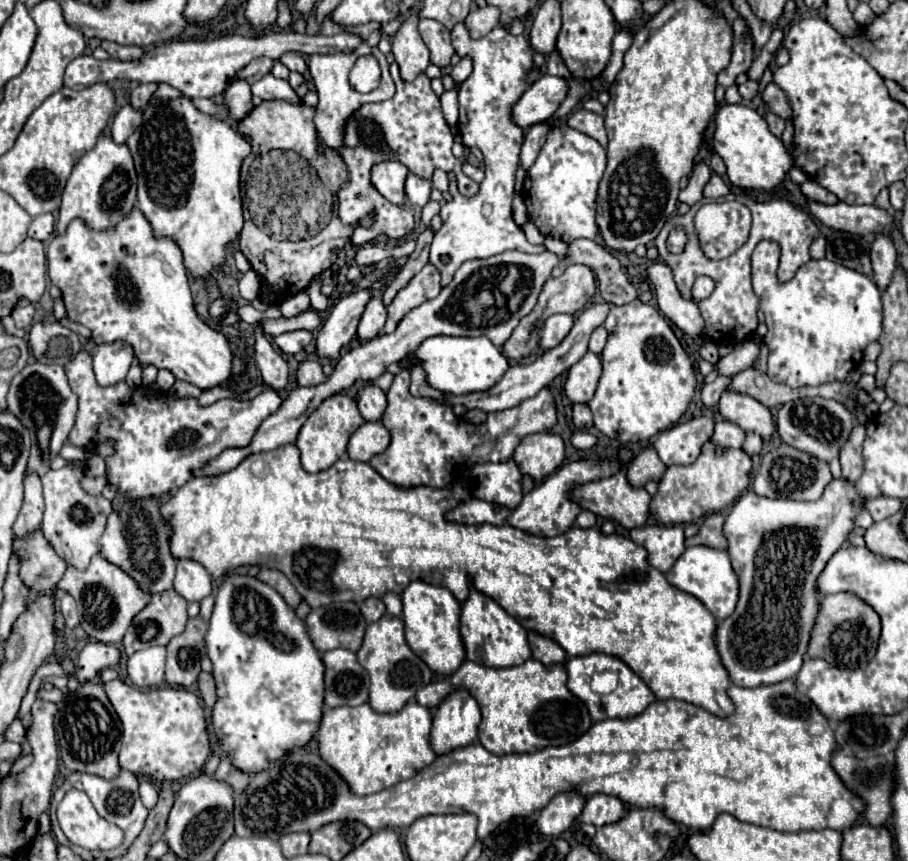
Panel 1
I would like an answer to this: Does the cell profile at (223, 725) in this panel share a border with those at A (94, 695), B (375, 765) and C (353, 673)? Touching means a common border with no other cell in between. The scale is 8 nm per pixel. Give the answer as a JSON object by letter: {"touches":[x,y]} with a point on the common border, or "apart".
{"A":"apart","B":{"touches":[319,723]},"C":{"touches":[323,679]}}

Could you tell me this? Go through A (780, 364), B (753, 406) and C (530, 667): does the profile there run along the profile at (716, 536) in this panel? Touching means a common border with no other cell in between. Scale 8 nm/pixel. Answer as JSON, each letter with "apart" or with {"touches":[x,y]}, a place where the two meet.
{"A":"apart","B":"apart","C":"apart"}

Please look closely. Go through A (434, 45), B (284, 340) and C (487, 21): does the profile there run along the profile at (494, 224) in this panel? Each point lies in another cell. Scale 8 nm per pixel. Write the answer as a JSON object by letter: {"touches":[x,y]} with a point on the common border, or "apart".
{"A":{"touches":[452,43]},"B":"apart","C":{"touches":[482,35]}}

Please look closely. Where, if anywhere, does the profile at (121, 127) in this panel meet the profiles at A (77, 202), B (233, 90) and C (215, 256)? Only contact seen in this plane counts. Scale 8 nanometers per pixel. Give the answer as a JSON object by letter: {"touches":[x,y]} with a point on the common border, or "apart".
{"A":{"touches":[114,139]},"B":"apart","C":{"touches":[136,127]}}

